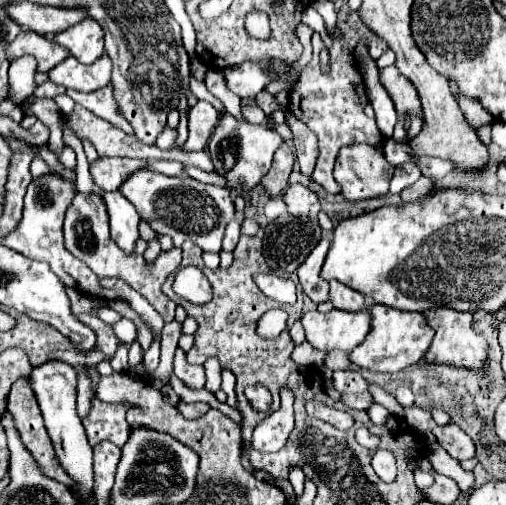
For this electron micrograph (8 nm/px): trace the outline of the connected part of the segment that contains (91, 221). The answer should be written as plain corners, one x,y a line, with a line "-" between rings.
79,192
75,196
75,200
73,200
73,204
65,216
65,248
73,256
83,260
87,266
91,266
91,270
95,274
119,276
119,278
127,280
127,284
131,288
139,290
139,294
143,294
153,304
153,308
163,316
165,322
173,322
177,304
161,292
161,286
163,286
165,278
181,264
181,248
173,248
171,252
161,252
161,256
153,264
147,264
145,258
137,256
137,254
125,256
123,250
119,250
109,236
109,214
105,210
105,202
103,202
103,196
99,192
93,192
93,194
81,194

